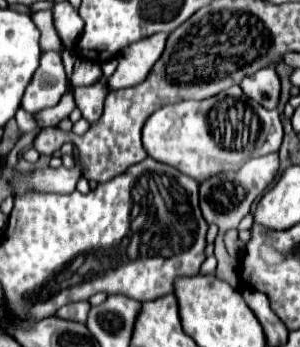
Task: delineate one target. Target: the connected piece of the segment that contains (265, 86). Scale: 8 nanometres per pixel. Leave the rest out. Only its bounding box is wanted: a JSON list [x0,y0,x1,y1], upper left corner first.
[239,69,279,109]

